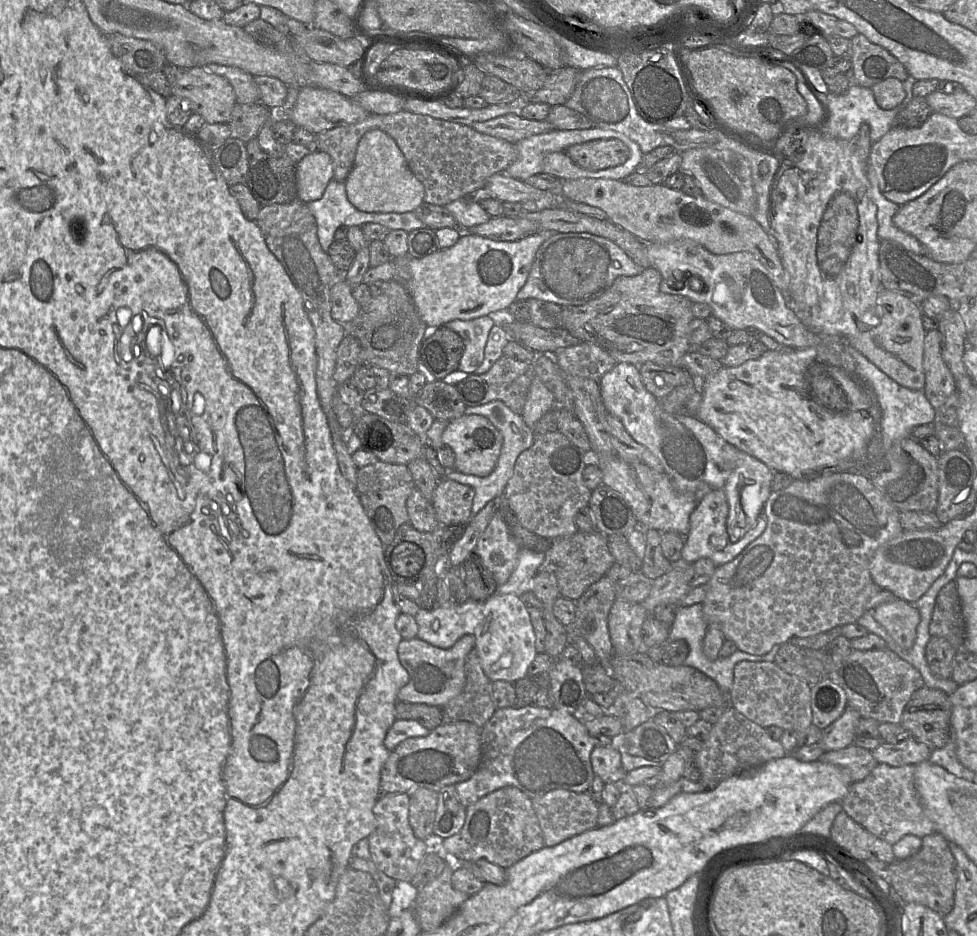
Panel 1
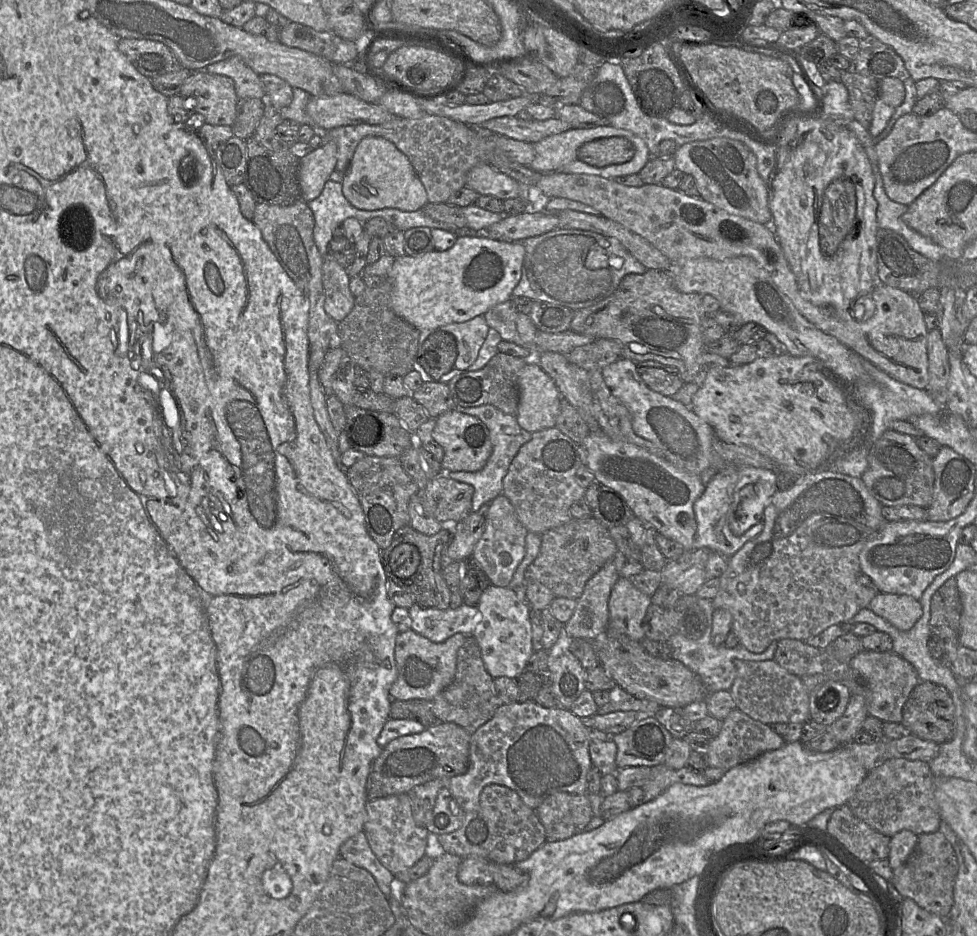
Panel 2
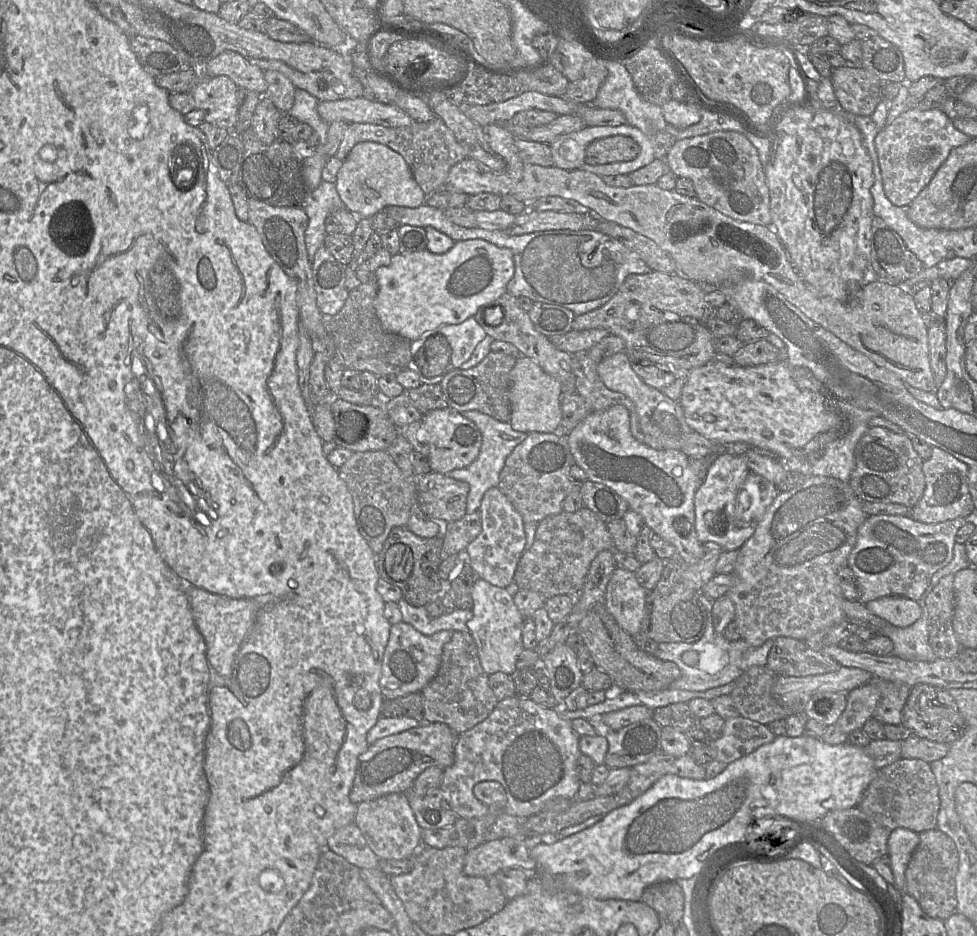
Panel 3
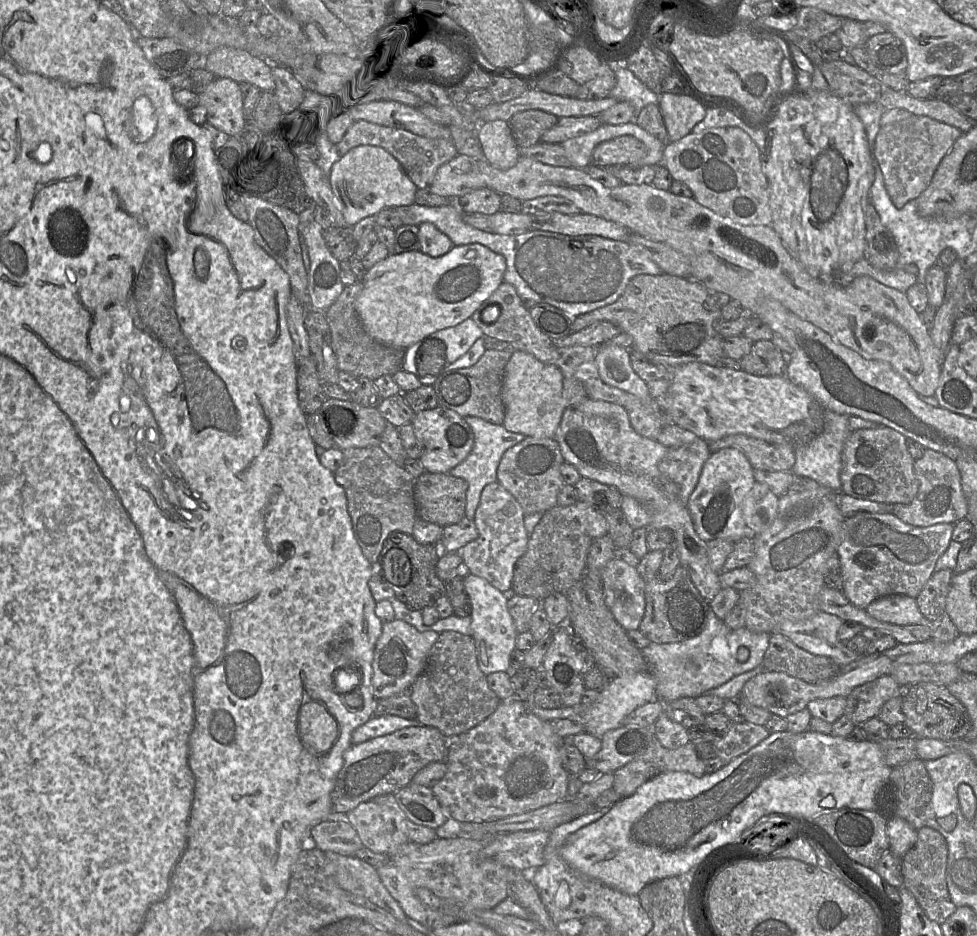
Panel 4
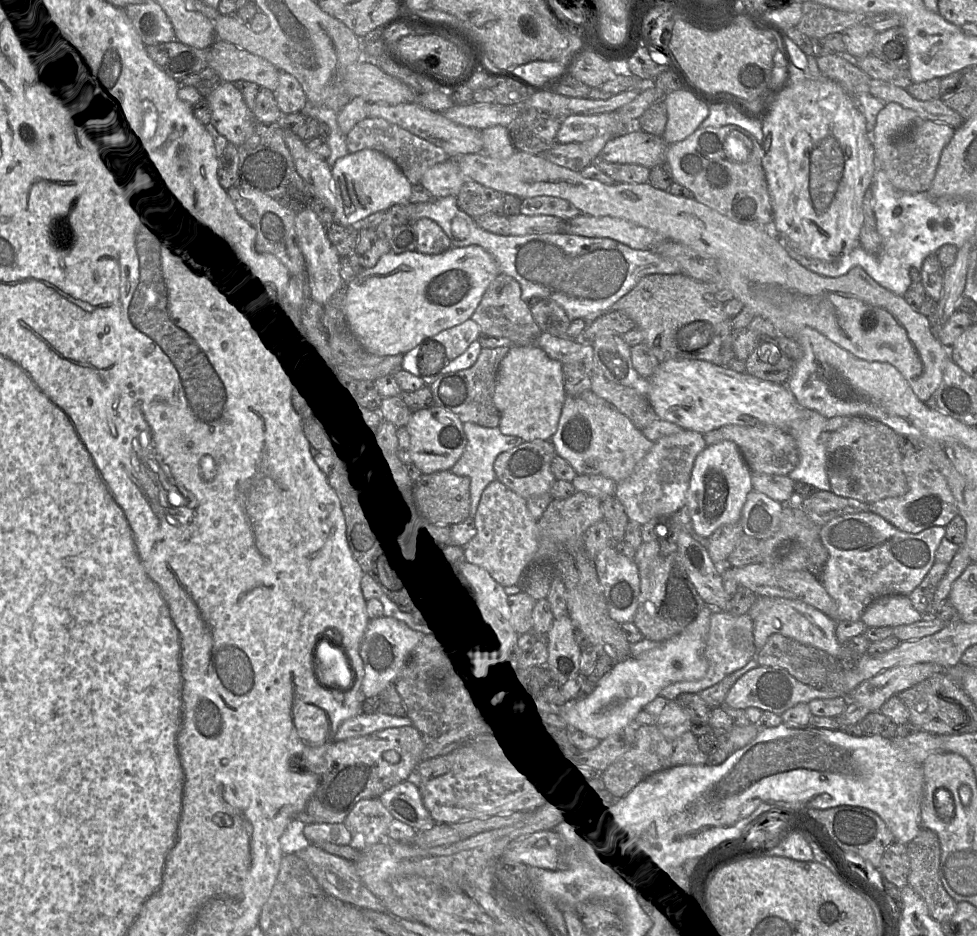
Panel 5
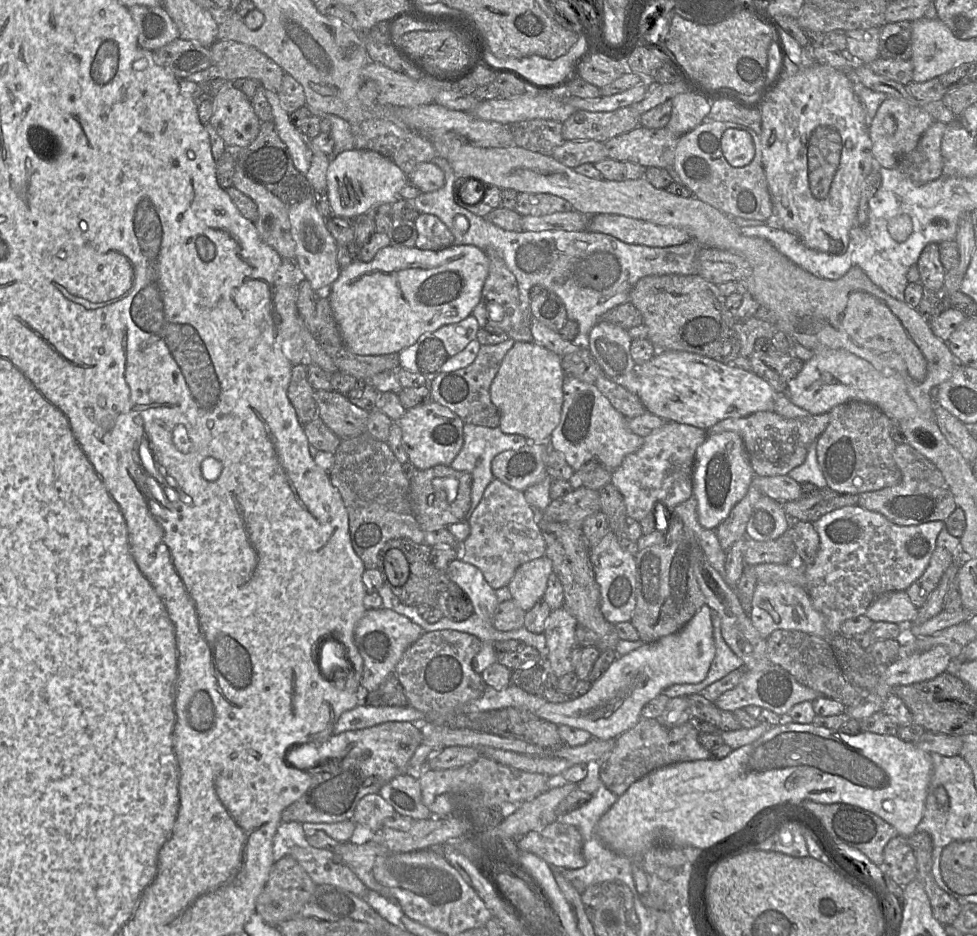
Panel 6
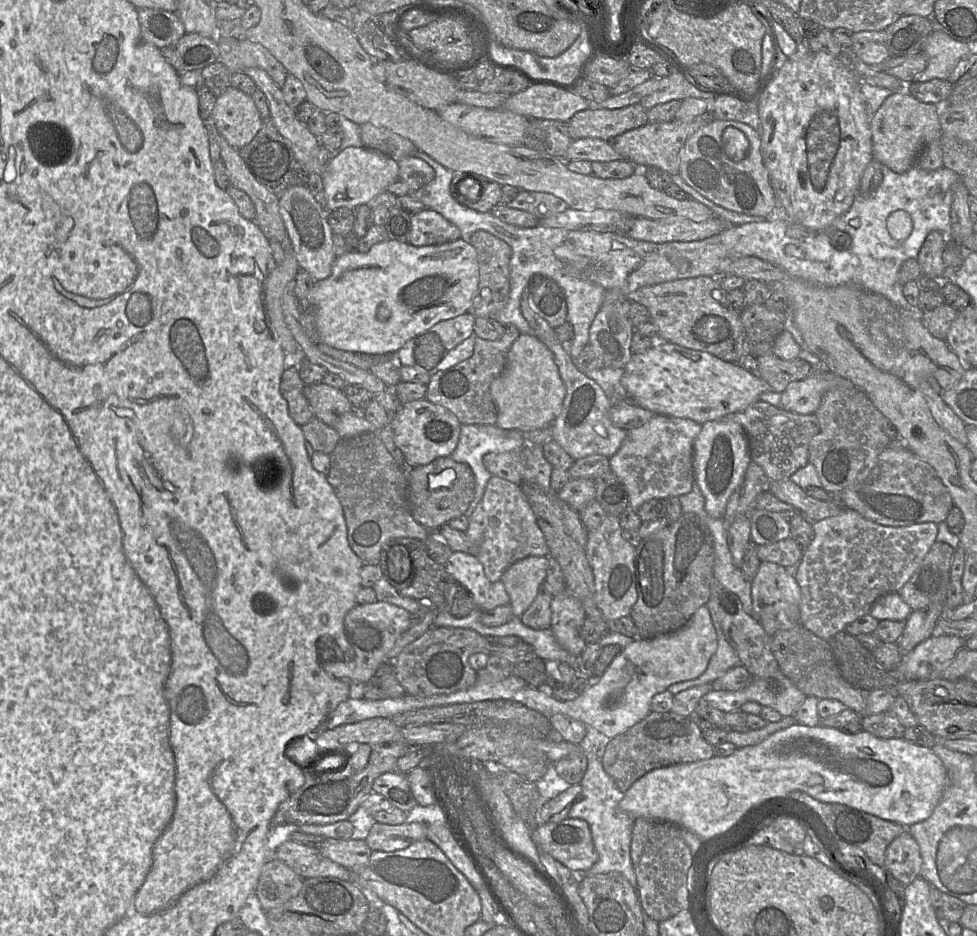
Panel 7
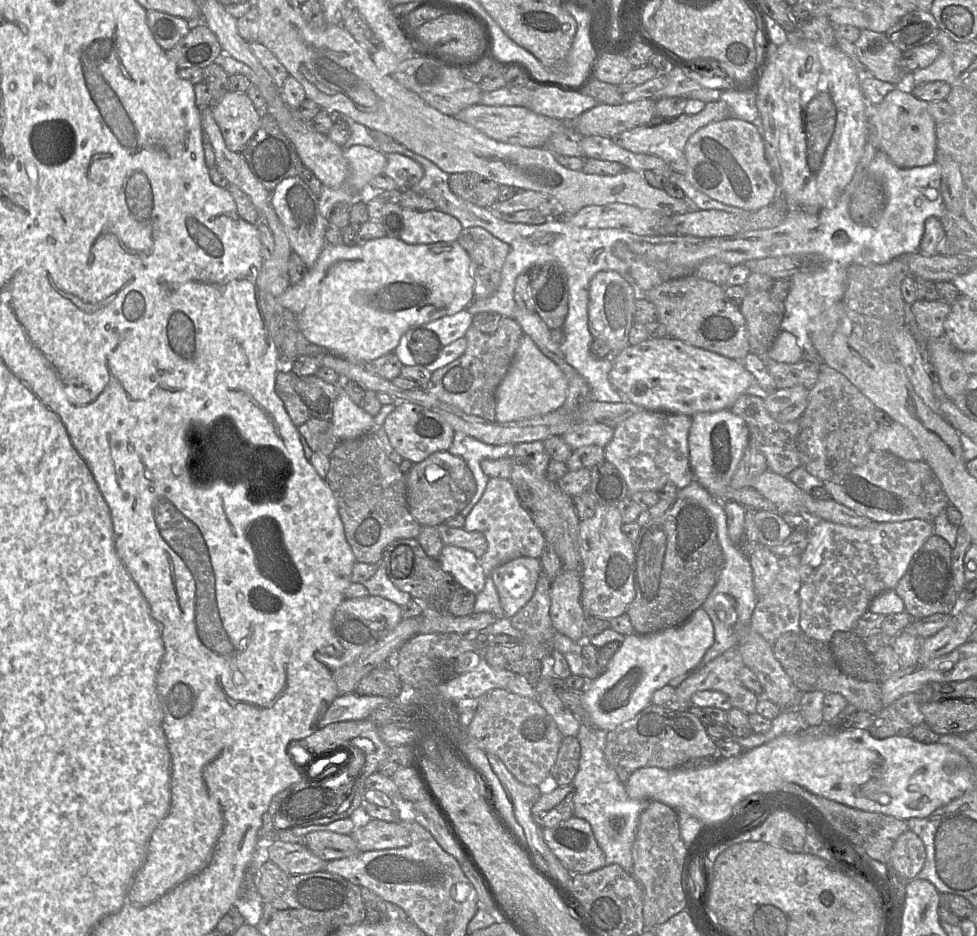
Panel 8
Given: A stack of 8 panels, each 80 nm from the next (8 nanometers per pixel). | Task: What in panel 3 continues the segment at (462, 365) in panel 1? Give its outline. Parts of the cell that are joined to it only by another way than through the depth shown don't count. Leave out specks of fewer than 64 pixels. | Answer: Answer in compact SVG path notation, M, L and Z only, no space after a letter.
M469 317L460 324L449 324L434 330L444 335L450 343L452 354L449 369L461 369L462 364L470 359L478 343L487 335L474 317Z

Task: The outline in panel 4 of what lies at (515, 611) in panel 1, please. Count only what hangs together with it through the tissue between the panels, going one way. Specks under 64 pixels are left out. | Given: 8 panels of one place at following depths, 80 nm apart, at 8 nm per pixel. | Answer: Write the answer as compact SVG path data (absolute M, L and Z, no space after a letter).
M471 573L465 577L464 585L472 604L471 629L480 670L486 676L500 671L510 674L510 655L516 649L518 633L507 608L508 599L486 579Z

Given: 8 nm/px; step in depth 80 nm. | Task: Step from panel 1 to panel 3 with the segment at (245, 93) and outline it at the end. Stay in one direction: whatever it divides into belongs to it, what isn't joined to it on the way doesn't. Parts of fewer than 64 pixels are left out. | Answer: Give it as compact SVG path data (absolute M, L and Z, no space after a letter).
M224 51L209 60L202 68L206 76L228 76L239 87L267 94L264 71L235 51Z

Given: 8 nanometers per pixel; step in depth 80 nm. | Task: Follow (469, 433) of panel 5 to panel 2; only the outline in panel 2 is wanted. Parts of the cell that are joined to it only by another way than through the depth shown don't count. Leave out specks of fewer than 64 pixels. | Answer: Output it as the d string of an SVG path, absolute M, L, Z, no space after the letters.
M486 404L478 407L464 407L456 409L459 412L463 412L464 414L480 419L487 426L492 442L492 453L486 465L481 470L476 472L445 472L449 478L473 486L474 494L471 510L472 512L477 512L485 503L491 502L494 498L503 493L503 479L508 472L509 466L521 446L530 441L532 433L520 427L516 416L505 414L493 405Z

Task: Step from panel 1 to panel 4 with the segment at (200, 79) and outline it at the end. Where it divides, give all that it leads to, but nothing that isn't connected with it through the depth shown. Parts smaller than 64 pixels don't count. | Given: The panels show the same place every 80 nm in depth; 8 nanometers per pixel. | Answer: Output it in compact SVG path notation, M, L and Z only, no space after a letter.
M216 77L199 94L199 103L207 110L206 122L229 136L239 136L247 126L243 109L243 96L239 84L230 78Z

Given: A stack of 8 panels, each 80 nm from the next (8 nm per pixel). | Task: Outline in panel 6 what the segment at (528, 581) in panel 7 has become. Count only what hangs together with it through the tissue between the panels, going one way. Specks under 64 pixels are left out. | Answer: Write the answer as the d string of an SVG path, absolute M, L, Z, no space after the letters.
M545 555L517 568L507 587L521 609L527 612L543 598L552 572L551 560Z

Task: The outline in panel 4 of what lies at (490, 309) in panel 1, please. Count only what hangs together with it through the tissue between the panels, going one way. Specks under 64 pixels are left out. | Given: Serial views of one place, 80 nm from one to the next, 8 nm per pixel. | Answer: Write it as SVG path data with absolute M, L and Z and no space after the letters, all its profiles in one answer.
M471 243L453 246L443 256L431 257L420 250L391 253L367 270L356 312L367 333L376 341L408 348L441 329L471 317L504 281L506 260L488 247Z

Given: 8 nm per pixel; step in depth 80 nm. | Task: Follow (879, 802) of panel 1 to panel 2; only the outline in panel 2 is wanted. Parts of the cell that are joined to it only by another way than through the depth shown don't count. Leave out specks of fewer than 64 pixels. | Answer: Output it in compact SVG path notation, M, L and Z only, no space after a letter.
M890 758L867 773L847 805L858 819L885 836L891 838L902 830L909 830L918 836L939 830L941 819L934 788L935 777L929 763Z

